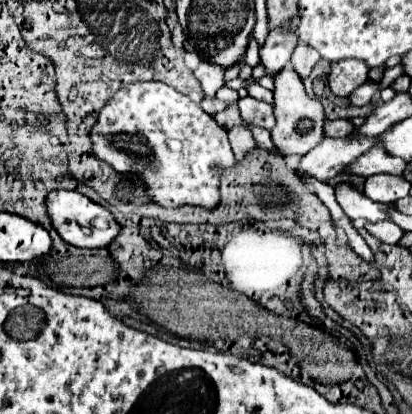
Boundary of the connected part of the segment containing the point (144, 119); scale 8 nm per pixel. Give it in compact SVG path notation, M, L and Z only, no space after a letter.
M159 81L127 85L113 95L113 99L99 111L93 127L93 151L117 173L137 175L147 185L149 197L165 207L191 203L213 209L219 203L221 169L233 165L235 161L227 129L219 127L215 119L199 107L199 103Z

